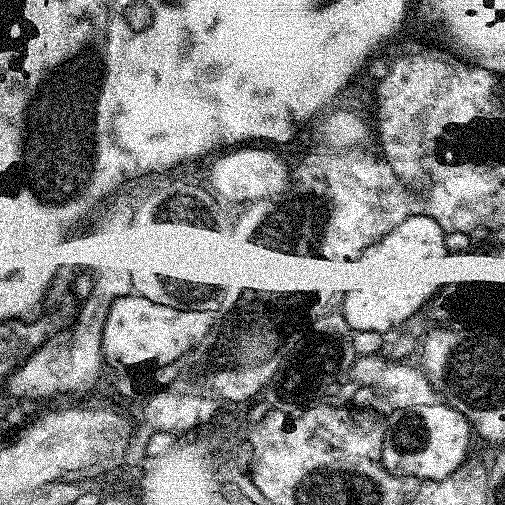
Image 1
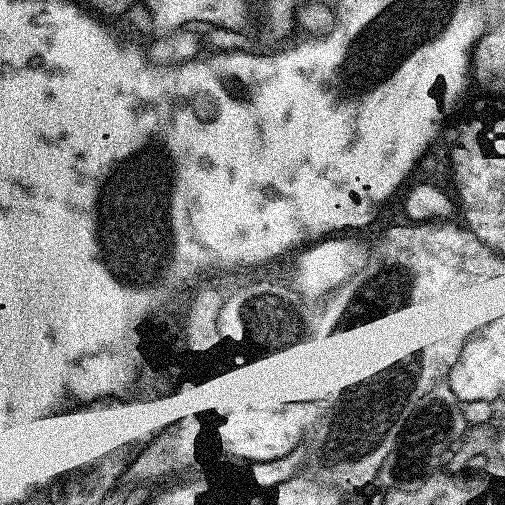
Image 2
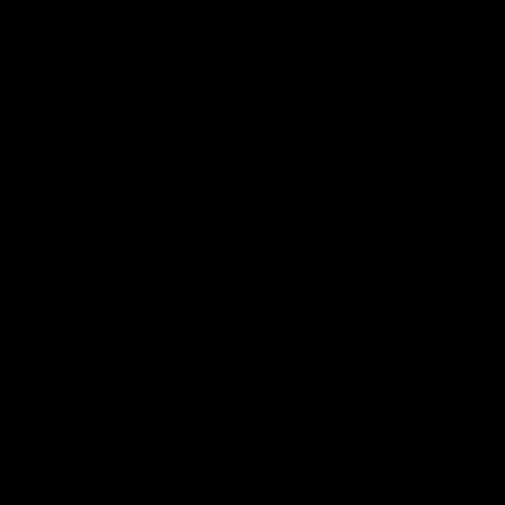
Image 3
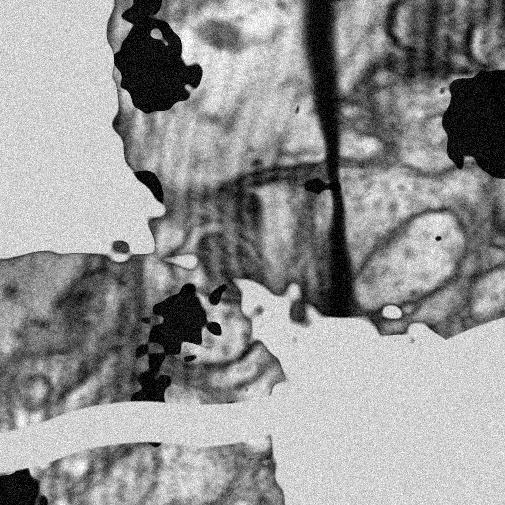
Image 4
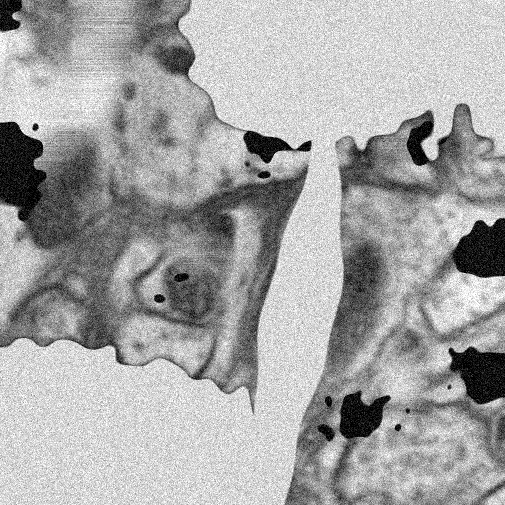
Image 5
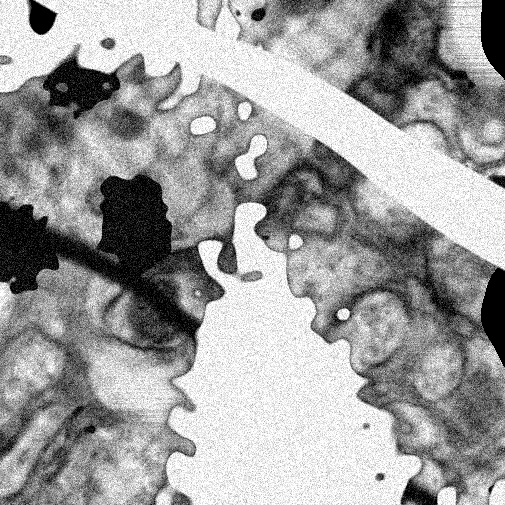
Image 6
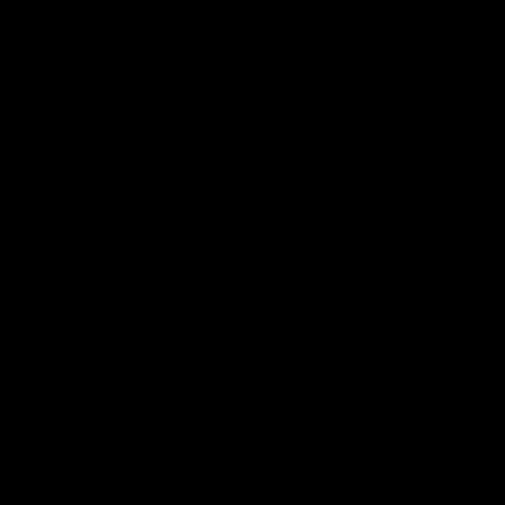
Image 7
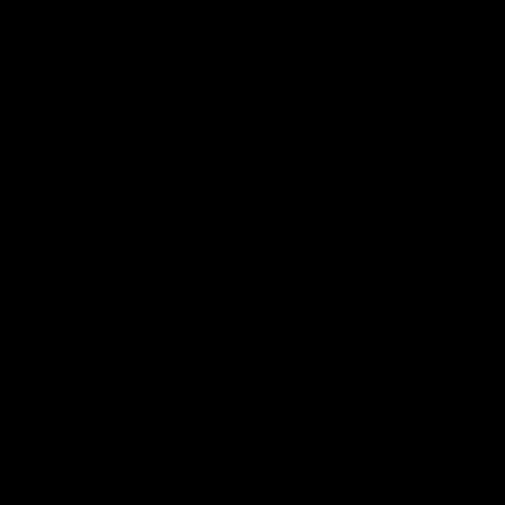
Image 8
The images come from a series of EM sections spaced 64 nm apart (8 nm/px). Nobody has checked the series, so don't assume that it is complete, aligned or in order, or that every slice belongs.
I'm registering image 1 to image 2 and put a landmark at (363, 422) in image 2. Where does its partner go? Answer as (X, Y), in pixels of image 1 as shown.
(252, 337)

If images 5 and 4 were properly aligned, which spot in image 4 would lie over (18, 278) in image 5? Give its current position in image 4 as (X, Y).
(59, 266)

